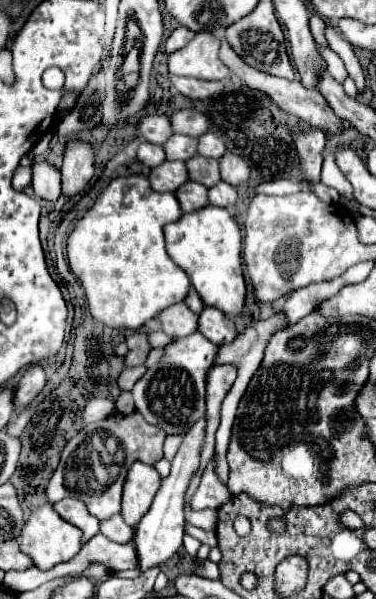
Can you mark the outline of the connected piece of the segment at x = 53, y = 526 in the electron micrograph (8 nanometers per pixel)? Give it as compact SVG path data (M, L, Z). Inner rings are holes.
M44 503L40 505L32 515L30 519L24 523L22 527L22 541L20 541L20 547L22 551L34 561L34 565L42 571L46 569L52 569L56 563L62 563L62 561L70 561L82 547L80 539L82 539L82 531L78 531L78 527L66 523L60 519L60 515L56 515L52 503Z

